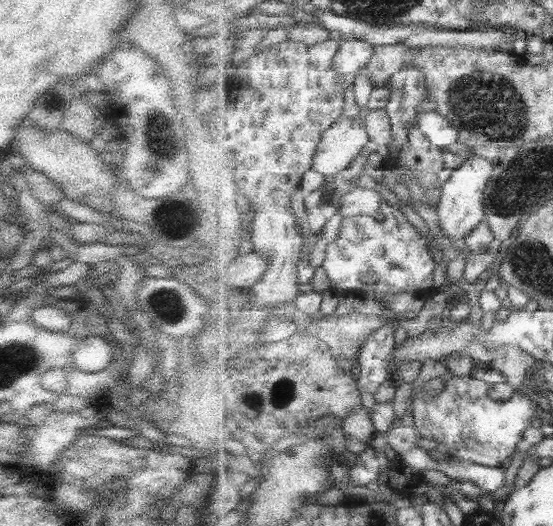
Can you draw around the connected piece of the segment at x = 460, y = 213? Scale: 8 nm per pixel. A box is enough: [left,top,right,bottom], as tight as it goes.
[436,154,494,241]

